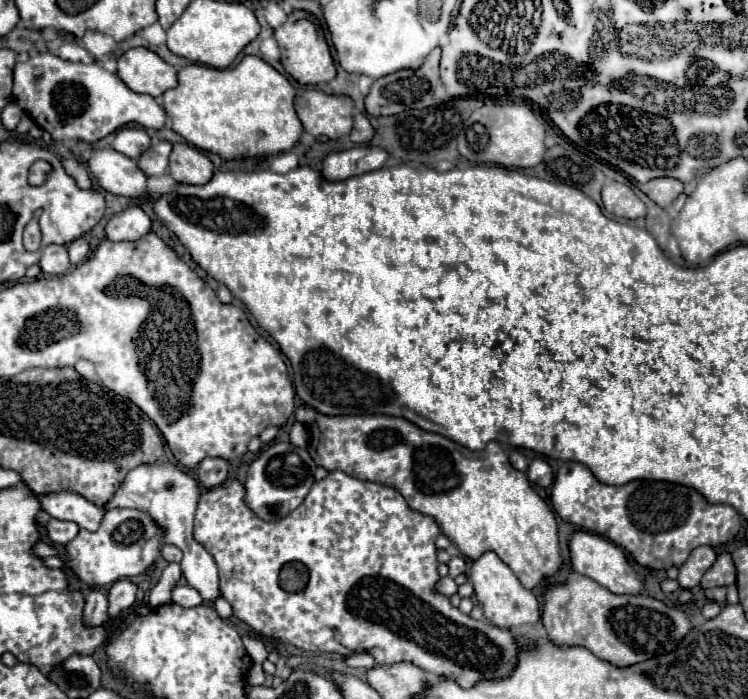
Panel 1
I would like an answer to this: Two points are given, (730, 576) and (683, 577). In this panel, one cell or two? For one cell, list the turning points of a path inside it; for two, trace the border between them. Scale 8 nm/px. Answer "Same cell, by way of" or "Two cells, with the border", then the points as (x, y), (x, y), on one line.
Two cells, with the border (699, 588), (702, 576), (704, 576), (704, 574), (714, 565), (714, 562), (716, 562), (716, 560), (718, 559), (720, 551)

